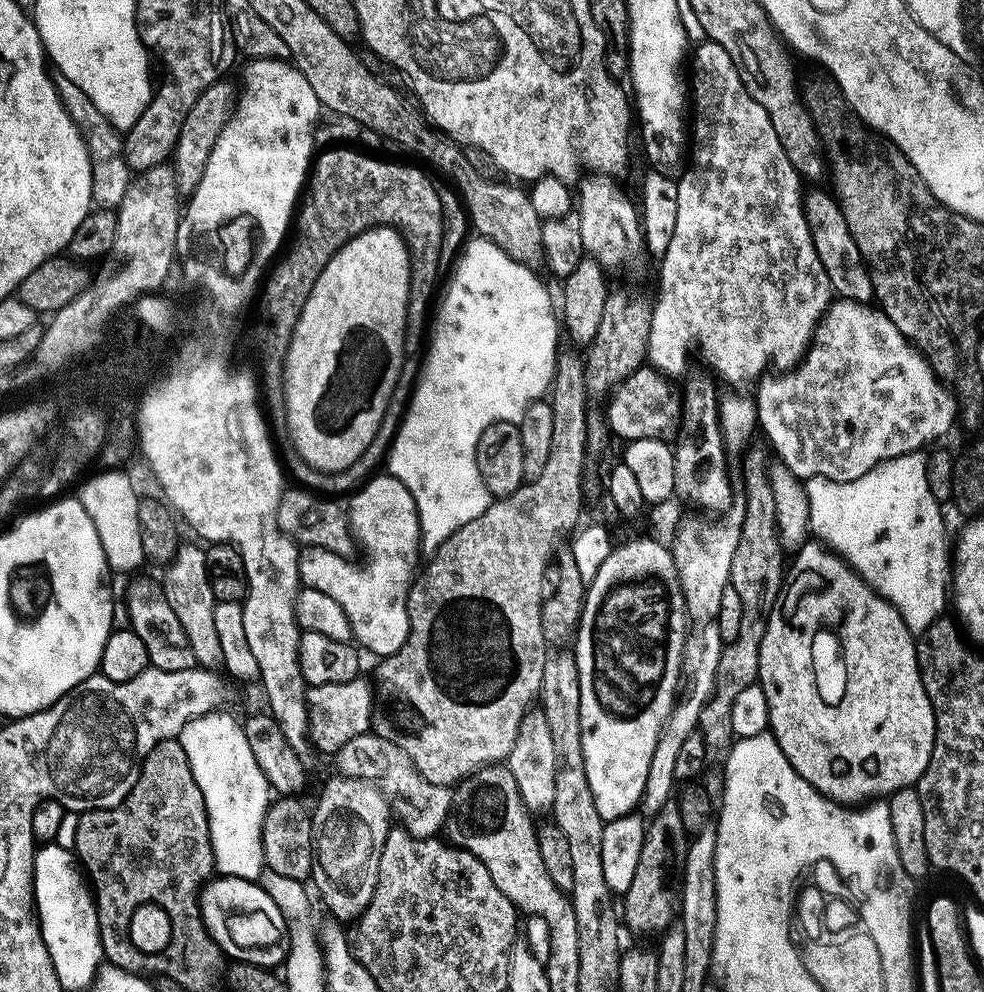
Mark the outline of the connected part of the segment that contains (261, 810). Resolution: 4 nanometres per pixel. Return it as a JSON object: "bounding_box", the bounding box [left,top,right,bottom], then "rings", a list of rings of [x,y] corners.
{"bounding_box":[179,740,270,881],"rings":[[[179,740],[182,750],[186,750],[186,758],[190,762],[190,770],[194,774],[194,782],[198,782],[198,790],[202,790],[202,798],[208,815],[208,833],[212,839],[212,858],[214,868],[221,876],[237,876],[243,880],[259,881],[264,863],[264,815],[268,813],[270,803],[270,785],[252,752],[204,752],[204,740]]]}

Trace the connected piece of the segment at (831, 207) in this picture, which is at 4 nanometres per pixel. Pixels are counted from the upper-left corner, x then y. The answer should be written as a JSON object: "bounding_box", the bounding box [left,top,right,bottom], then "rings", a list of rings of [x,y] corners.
{"bounding_box":[801,188,873,303],"rings":[[[812,188],[809,191],[807,189],[801,195],[801,204],[807,229],[810,230],[811,241],[814,242],[815,253],[822,262],[825,277],[831,289],[841,299],[869,303],[873,299],[873,291],[869,273],[859,268],[862,250],[859,244],[850,238],[849,227],[846,226],[835,197],[827,189]]]}

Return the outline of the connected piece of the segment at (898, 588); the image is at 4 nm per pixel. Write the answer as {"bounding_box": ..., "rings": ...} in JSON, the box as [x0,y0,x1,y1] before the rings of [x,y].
{"bounding_box":[804,452,950,634],"rings":[[[920,452],[890,457],[876,464],[862,478],[850,482],[834,482],[821,476],[809,476],[804,484],[808,496],[808,520],[813,537],[826,542],[853,572],[861,576],[874,591],[898,610],[902,622],[919,634],[941,619],[944,595],[950,592],[950,536],[944,533],[941,501],[930,494],[926,482],[927,459]]]}

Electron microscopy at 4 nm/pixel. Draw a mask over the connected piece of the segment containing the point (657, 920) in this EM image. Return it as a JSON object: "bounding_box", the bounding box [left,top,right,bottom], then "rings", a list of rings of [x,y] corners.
{"bounding_box":[622,802,686,936],"rings":[[[669,802],[664,805],[661,812],[655,813],[647,821],[644,829],[644,841],[642,842],[642,854],[638,854],[638,870],[634,870],[634,882],[630,882],[630,890],[622,894],[624,900],[624,924],[632,932],[640,936],[652,936],[663,933],[674,920],[674,896],[668,893],[668,879],[672,871],[677,871],[678,861],[686,851],[686,833],[682,826],[682,814],[675,803]]]}

